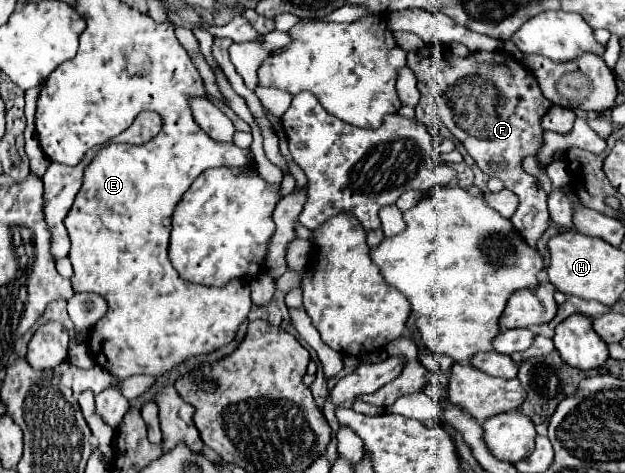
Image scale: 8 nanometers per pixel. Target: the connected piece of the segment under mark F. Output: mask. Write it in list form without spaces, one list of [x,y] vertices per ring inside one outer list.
[[[421,47],[419,59],[417,51],[407,53],[407,65],[415,71],[417,81],[423,81],[429,87],[429,93],[439,107],[441,121],[465,145],[477,167],[489,177],[501,179],[503,185],[519,197],[519,207],[511,217],[511,223],[523,241],[529,247],[535,247],[551,219],[547,211],[547,195],[537,179],[521,169],[521,159],[533,155],[541,147],[541,119],[553,103],[543,97],[539,83],[529,69],[503,53],[471,53],[461,59],[449,51],[429,57],[429,51],[435,53],[433,47]]]

